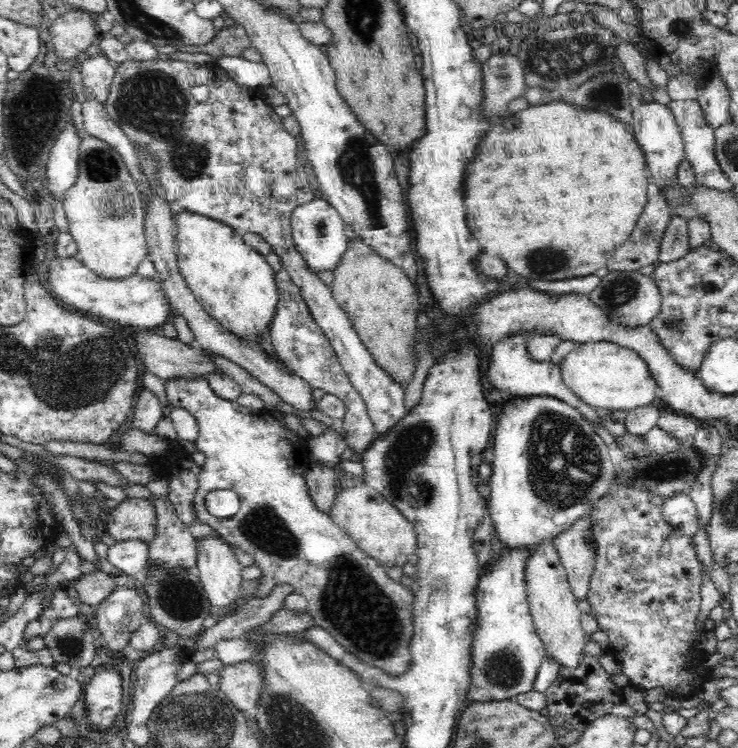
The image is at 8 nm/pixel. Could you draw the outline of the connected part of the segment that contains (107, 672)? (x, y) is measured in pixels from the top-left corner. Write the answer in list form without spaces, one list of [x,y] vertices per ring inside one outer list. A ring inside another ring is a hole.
[[[114,664],[97,666],[84,689],[88,724],[106,730],[114,724],[122,708],[122,675]]]

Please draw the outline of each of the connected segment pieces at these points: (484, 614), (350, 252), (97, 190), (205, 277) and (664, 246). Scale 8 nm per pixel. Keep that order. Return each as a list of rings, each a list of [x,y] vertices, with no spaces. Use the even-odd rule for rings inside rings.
[[[504,550],[500,562],[490,564],[479,576],[475,589],[476,618],[471,648],[470,702],[500,701],[533,689],[538,668],[546,651],[536,632],[527,602],[526,571],[528,550]]]
[[[358,235],[349,238],[346,252],[333,270],[331,292],[376,362],[395,382],[406,382],[414,373],[412,338],[416,338],[416,319],[420,304],[418,292],[402,268],[383,259]]]
[[[92,135],[83,137],[79,146],[79,172],[76,181],[63,197],[63,209],[69,223],[69,232],[78,245],[76,258],[86,268],[106,279],[125,279],[137,272],[138,265],[147,256],[145,239],[145,210],[140,189],[122,156],[104,141]]]
[[[178,209],[175,222],[179,271],[194,294],[195,300],[203,307],[203,311],[239,339],[258,342],[260,336],[268,338],[270,324],[278,308],[278,290],[275,272],[267,263],[265,256],[248,246],[244,242],[243,235],[238,234],[232,227],[208,216]]]
[[[672,216],[660,240],[658,262],[667,263],[682,258],[689,250],[688,219]]]

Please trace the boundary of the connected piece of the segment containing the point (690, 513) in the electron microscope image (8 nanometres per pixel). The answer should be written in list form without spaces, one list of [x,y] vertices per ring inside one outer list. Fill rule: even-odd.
[[[682,491],[663,501],[662,512],[674,530],[686,536],[696,534],[699,514],[689,491]]]

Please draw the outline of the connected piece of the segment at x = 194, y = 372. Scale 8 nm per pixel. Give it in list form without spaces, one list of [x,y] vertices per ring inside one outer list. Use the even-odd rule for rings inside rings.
[[[134,334],[134,340],[136,340],[136,346],[138,346],[140,358],[146,366],[145,370],[160,377],[165,382],[175,377],[202,377],[208,380],[212,374],[221,372],[217,364],[209,358],[209,354],[188,344],[182,344],[178,339],[166,338],[164,335],[156,336],[156,334]]]

